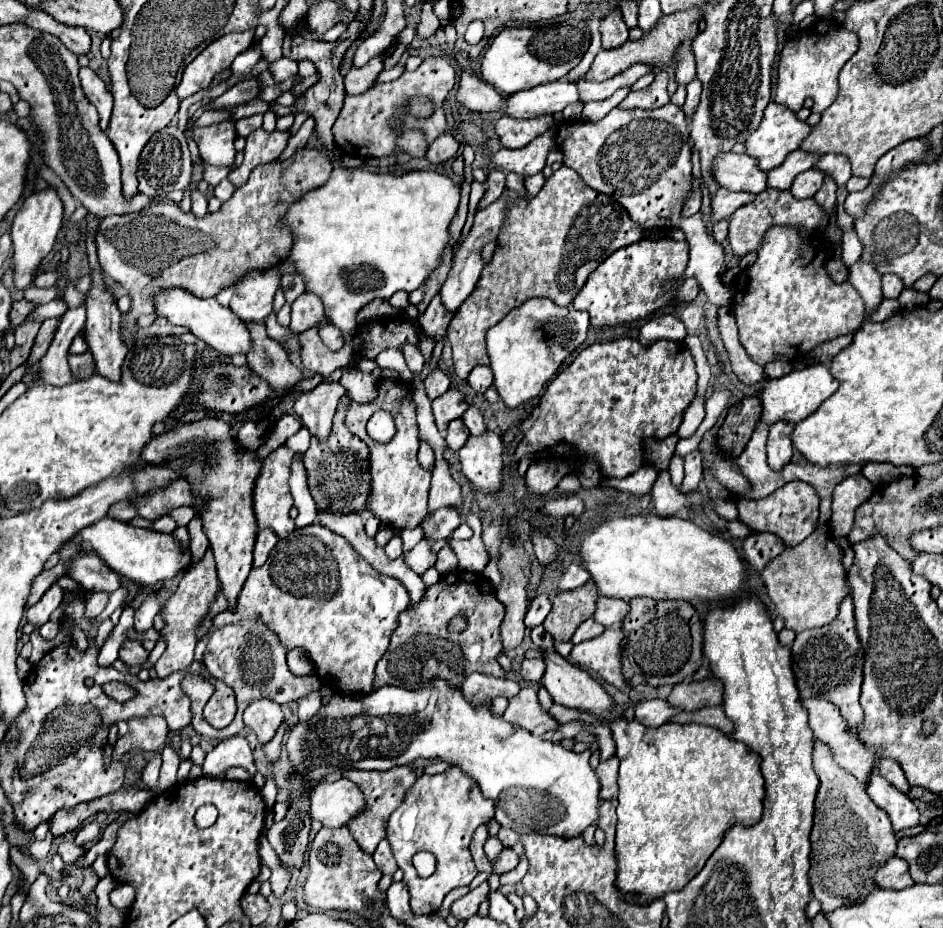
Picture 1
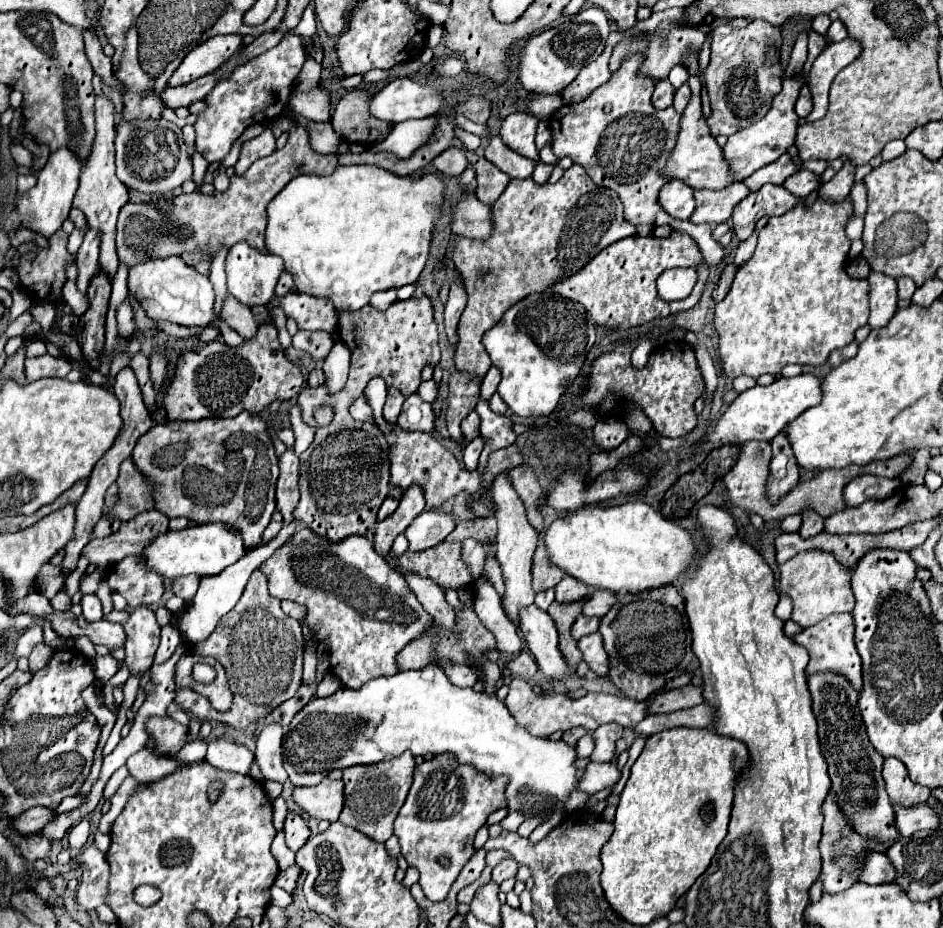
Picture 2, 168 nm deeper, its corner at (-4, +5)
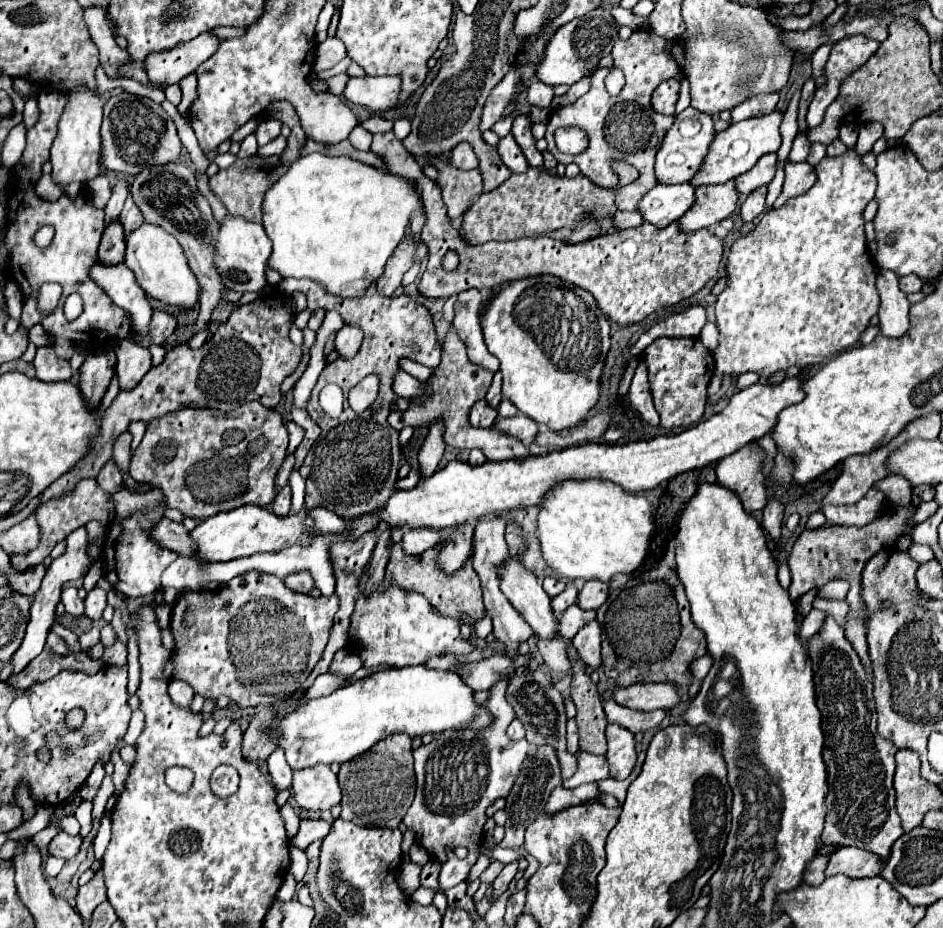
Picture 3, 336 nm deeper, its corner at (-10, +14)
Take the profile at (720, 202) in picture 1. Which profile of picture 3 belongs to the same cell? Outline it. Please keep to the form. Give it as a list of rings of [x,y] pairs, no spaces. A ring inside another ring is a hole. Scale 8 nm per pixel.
[[[734,180],[720,186],[700,186],[696,188],[694,198],[696,200],[690,206],[690,210],[678,220],[682,232],[696,232],[702,228],[710,228],[728,218],[738,204]]]

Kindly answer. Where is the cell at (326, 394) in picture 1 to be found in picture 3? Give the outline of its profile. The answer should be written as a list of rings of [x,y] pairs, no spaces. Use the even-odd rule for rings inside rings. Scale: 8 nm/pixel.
[[[344,324],[338,334],[336,334],[336,350],[344,358],[352,358],[358,352],[358,346],[362,344],[364,332],[360,326],[354,324]]]

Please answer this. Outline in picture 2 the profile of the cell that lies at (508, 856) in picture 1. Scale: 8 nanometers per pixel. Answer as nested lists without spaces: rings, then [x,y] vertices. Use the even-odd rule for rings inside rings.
[[[508,857],[508,859],[502,859],[502,861],[494,867],[494,871],[492,871],[492,881],[494,881],[494,883],[502,883],[504,879],[516,877],[516,873],[518,873],[518,863],[516,863],[512,857]]]

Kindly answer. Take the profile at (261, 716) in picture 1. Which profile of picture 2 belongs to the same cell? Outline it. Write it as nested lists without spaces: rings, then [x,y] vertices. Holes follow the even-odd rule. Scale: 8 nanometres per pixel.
[[[270,723],[260,731],[256,739],[256,761],[262,769],[262,775],[278,783],[284,783],[288,779],[282,765],[282,737],[284,727],[280,723]]]

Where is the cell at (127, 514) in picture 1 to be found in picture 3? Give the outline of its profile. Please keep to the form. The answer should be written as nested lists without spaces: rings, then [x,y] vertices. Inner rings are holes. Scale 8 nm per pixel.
[[[108,460],[108,462],[102,466],[102,470],[100,470],[100,474],[98,474],[96,480],[100,482],[100,488],[102,488],[104,492],[114,494],[114,492],[118,490],[118,486],[122,484],[122,474],[120,474],[118,466],[116,466],[112,460]]]

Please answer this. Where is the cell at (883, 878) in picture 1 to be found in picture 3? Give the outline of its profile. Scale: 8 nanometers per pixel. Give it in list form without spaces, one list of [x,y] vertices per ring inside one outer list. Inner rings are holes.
[[[838,848],[828,858],[826,876],[844,874],[850,878],[866,878],[866,876],[878,876],[882,868],[882,862],[874,858],[874,854],[868,854],[860,848]]]

